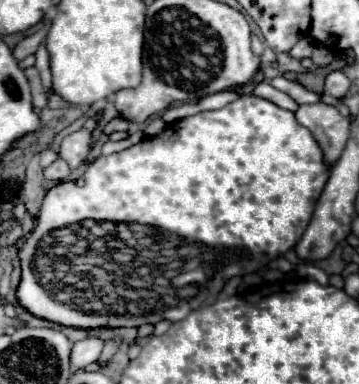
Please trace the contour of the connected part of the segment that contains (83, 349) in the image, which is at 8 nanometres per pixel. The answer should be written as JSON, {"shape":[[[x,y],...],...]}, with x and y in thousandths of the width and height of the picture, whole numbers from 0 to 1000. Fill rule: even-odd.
{"shape":[[[240,880],[228,891],[212,891],[201,906],[201,953],[234,958],[262,938],[273,938],[290,896],[295,891],[284,880]]]}

